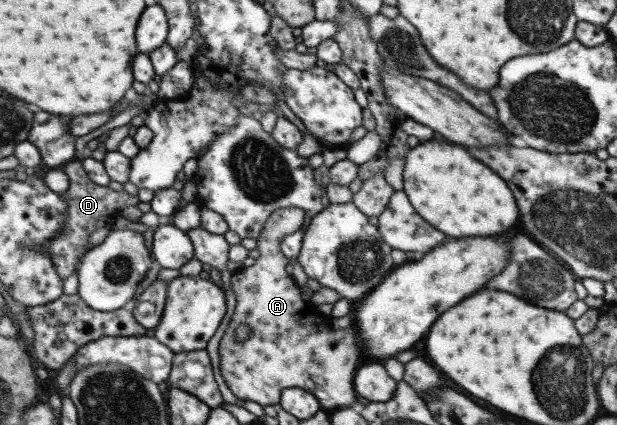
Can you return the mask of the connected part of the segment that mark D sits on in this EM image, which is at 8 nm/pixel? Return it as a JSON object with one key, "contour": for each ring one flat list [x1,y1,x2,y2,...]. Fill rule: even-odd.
{"contour":[[81,159,69,161,63,166,62,171,69,179,69,188,60,194,67,203,66,223,62,231,54,236,54,240,51,239,50,243,44,246,44,250,52,258,56,273,65,281,71,274,76,273,77,263,86,252,91,233,104,226,111,227,111,224,121,216,122,208,137,206,140,200,137,195,129,195,123,189,115,191,108,186,95,184,85,172]]}

